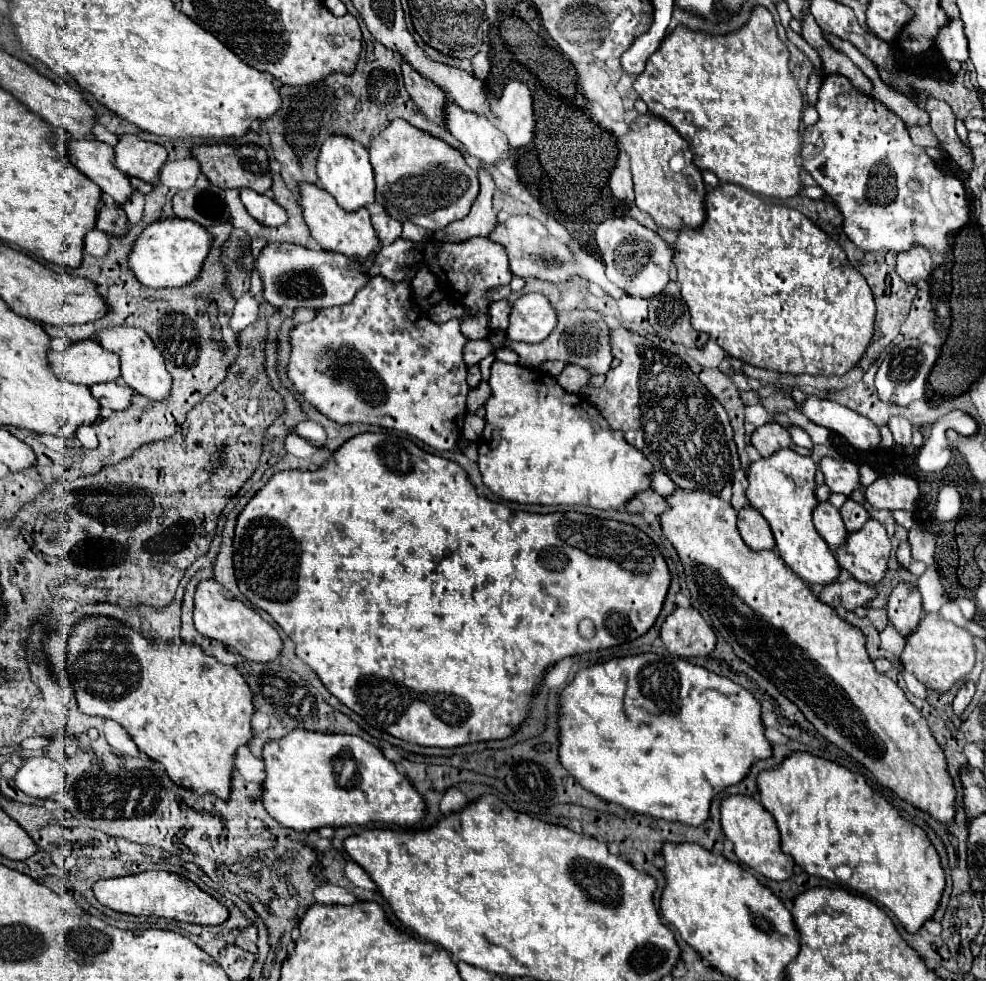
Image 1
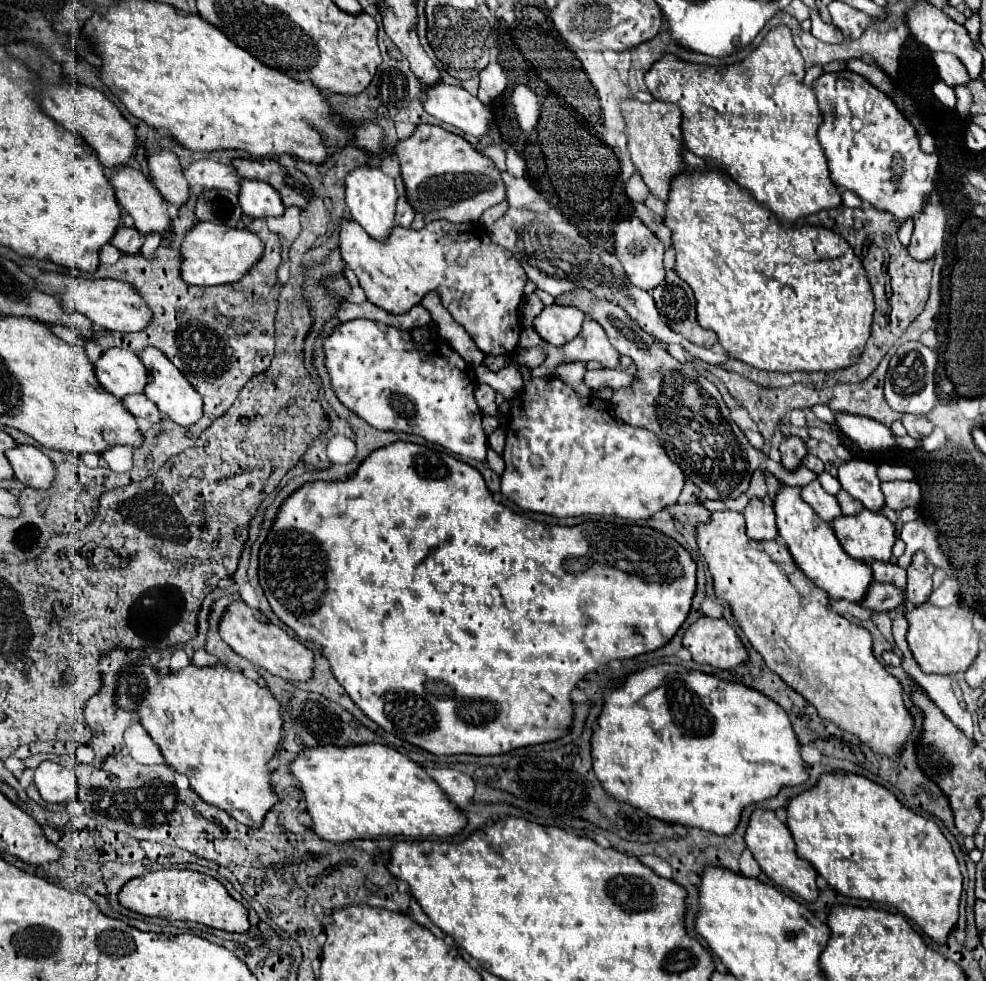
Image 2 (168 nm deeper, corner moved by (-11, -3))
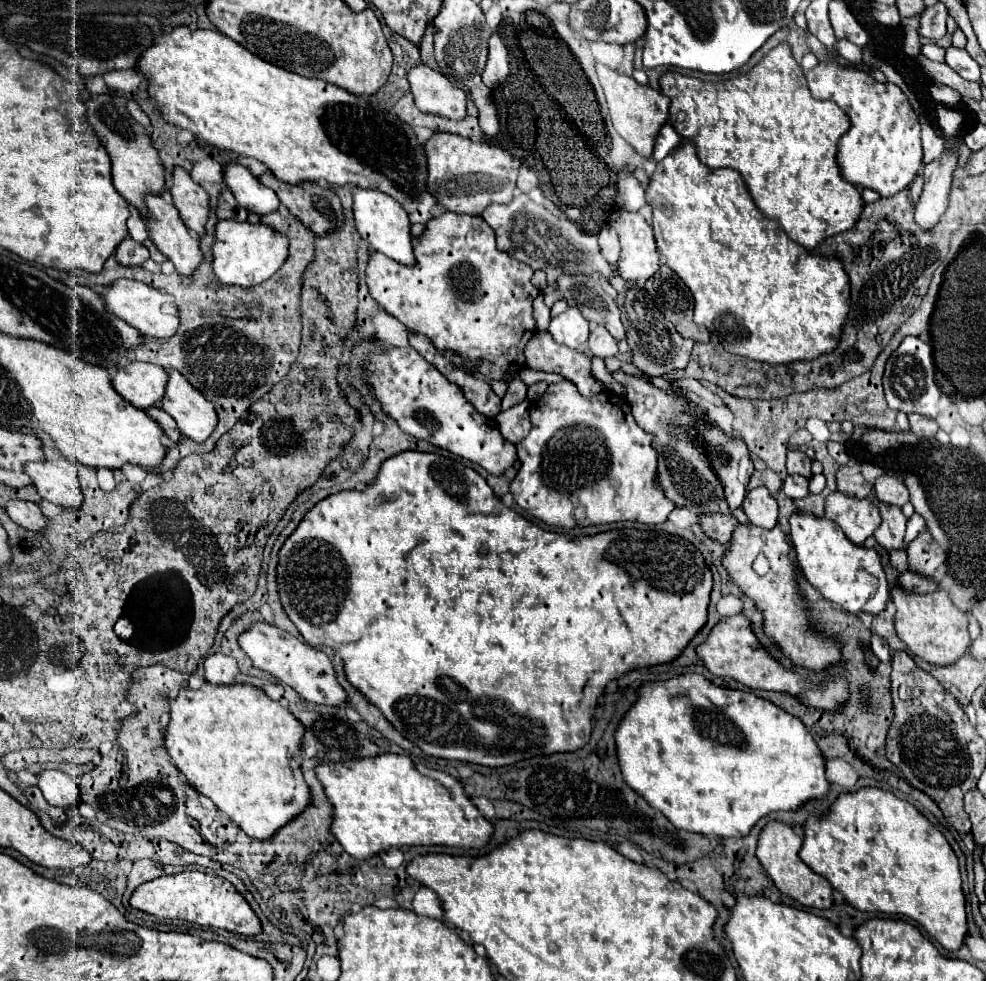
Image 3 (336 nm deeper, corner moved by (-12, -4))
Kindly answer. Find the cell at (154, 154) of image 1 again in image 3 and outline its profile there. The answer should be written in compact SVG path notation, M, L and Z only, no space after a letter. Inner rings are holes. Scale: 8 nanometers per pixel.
M180 167L174 169L168 181L168 191L174 197L174 205L180 211L180 217L186 227L198 235L204 235L206 221L210 215L208 193L200 185L196 185L192 177Z

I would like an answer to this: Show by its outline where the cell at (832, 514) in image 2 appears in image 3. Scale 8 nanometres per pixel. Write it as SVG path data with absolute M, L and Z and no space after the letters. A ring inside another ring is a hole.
M788 475L782 483L782 491L790 497L790 499L804 499L808 497L808 479L804 479L802 475Z

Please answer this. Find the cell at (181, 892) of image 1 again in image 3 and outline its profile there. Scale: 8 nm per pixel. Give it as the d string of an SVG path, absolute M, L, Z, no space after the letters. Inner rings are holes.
M184 871L178 875L164 875L154 881L148 881L134 891L130 905L156 917L184 919L204 927L228 929L232 933L248 935L248 937L254 937L262 931L260 919L230 881L198 871Z

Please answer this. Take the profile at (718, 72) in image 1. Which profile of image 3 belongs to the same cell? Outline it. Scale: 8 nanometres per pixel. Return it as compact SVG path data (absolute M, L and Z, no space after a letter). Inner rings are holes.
M780 43L752 71L734 79L712 83L680 73L666 73L660 79L660 87L670 99L668 121L684 139L698 147L700 161L712 169L730 167L740 171L760 211L776 219L792 241L812 251L824 239L856 225L864 209L864 199L858 187L842 177L836 161L838 139L850 129L850 119L836 103L818 101L810 95L802 67L794 61L788 43Z

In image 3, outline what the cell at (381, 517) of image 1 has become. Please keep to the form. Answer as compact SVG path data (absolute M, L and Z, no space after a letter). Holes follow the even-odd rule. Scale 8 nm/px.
M404 451L384 461L376 481L364 491L340 491L316 503L286 539L278 563L278 593L282 605L308 645L336 651L344 659L348 681L358 687L408 741L416 743L418 739L418 747L424 753L486 767L514 765L522 759L578 751L588 745L592 713L598 707L598 699L606 693L606 685L632 669L662 665L680 657L686 645L706 625L712 583L712 569L702 553L682 537L666 531L614 529L572 539L564 533L546 531L514 509L508 509L474 469L460 463L458 473L458 461L420 451Z

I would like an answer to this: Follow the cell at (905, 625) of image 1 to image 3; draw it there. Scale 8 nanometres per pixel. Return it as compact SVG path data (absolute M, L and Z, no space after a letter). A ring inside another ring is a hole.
M922 531L910 545L908 545L908 563L910 571L920 571L920 575L934 575L938 565L946 561L944 551L932 539L930 531Z

